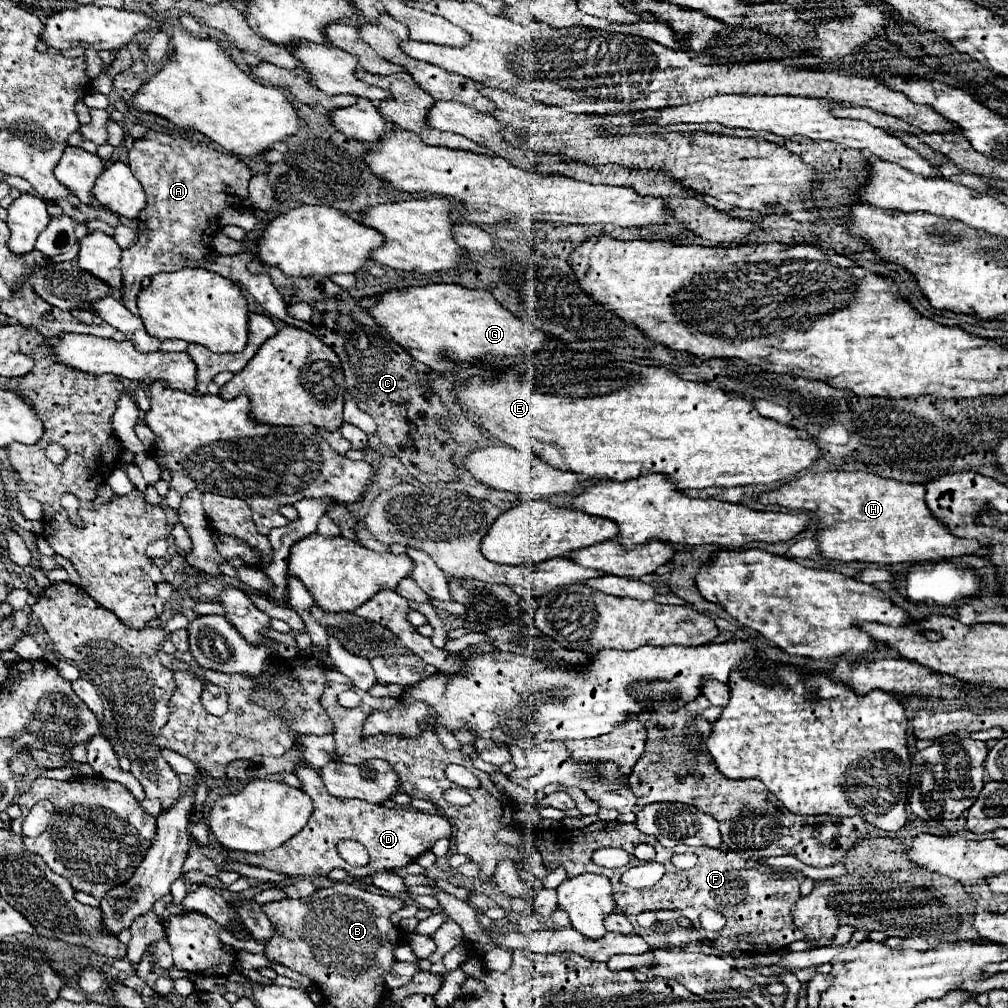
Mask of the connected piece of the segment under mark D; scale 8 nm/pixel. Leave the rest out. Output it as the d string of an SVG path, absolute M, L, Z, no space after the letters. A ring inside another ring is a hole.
M301 765L295 773L301 781L303 781L303 791L313 799L313 805L315 805L315 811L313 815L309 817L309 823L305 825L305 829L301 833L297 833L295 837L291 837L287 843L283 843L281 847L273 849L273 851L263 851L263 853L243 853L243 851L223 851L231 861L241 861L241 863L249 863L249 865L259 865L259 867L265 867L265 869L271 869L271 871L279 871L279 873L285 873L285 875L291 875L291 877L311 877L311 875L327 875L331 869L339 867L339 869L345 869L351 877L367 877L367 875L373 875L377 871L383 871L383 869L395 869L395 867L403 867L403 865L409 865L413 863L421 853L429 851L431 845L441 839L441 837L451 837L451 823L447 821L447 817L443 815L431 815L431 813L421 813L421 811L409 811L409 809L401 809L401 807L383 807L383 805L373 805L373 803L367 803L367 801L361 801L361 799L337 799L333 795L327 793L321 777L313 771L313 769L307 769L305 765ZM341 839L353 839L353 841L359 841L367 847L369 851L369 865L367 867L351 867L349 863L345 863L341 859L341 855L337 853L337 843Z

